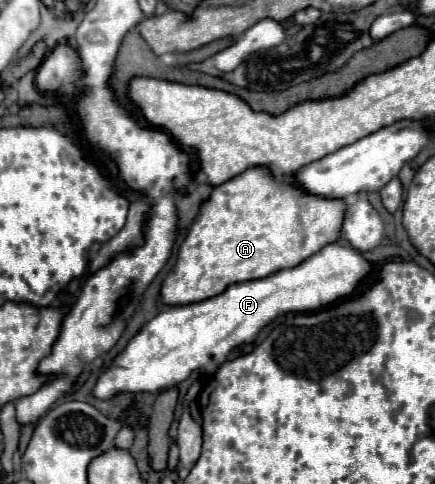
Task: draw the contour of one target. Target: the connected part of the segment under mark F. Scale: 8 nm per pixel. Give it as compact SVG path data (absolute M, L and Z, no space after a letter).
M335 242L293 268L279 270L267 278L231 284L215 298L161 312L143 326L115 358L111 368L101 374L93 394L107 400L117 392L161 392L181 384L197 368L203 368L205 374L213 374L225 362L227 352L253 342L257 334L281 314L313 312L347 298L371 270L373 264L359 250Z

